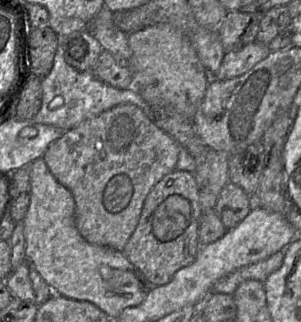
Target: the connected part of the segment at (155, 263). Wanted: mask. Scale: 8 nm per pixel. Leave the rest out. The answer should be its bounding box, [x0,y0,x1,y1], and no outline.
[122,170,202,286]

